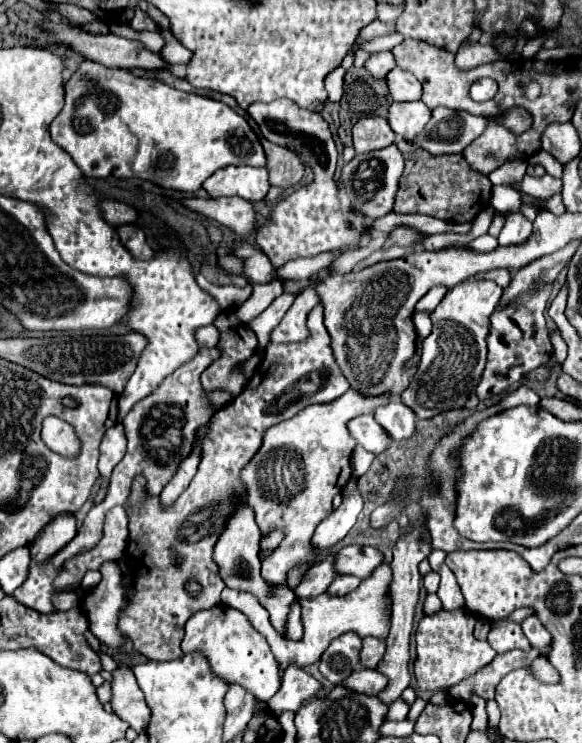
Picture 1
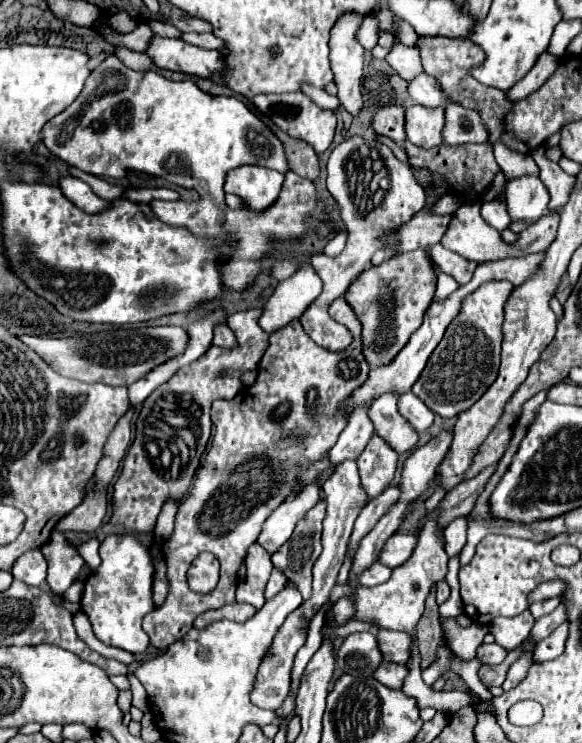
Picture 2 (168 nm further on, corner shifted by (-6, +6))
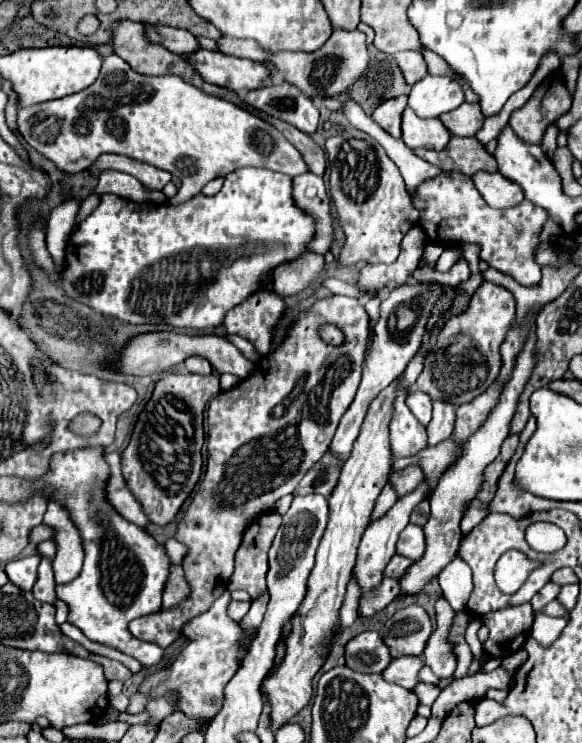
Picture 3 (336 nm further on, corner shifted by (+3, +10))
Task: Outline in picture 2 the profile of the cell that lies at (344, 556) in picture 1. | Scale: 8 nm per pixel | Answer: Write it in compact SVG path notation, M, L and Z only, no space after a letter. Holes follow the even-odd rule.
M393 534L387 540L387 544L379 556L379 562L387 564L391 568L397 568L405 560L409 560L415 546L417 546L417 534Z

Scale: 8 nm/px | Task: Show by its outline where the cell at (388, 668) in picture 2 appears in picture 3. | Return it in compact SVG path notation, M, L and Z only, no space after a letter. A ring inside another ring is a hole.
M402 656L388 664L388 668L382 672L382 678L386 682L394 682L402 688L412 690L418 682L418 670L424 666L424 660L420 656Z

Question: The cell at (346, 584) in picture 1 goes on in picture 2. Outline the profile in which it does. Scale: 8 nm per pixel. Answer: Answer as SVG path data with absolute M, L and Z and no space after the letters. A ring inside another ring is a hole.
M377 562L377 564L373 564L371 568L367 568L367 570L359 576L359 580L361 580L361 584L365 584L365 586L377 586L377 584L383 584L385 580L389 580L391 574L393 574L393 568Z

